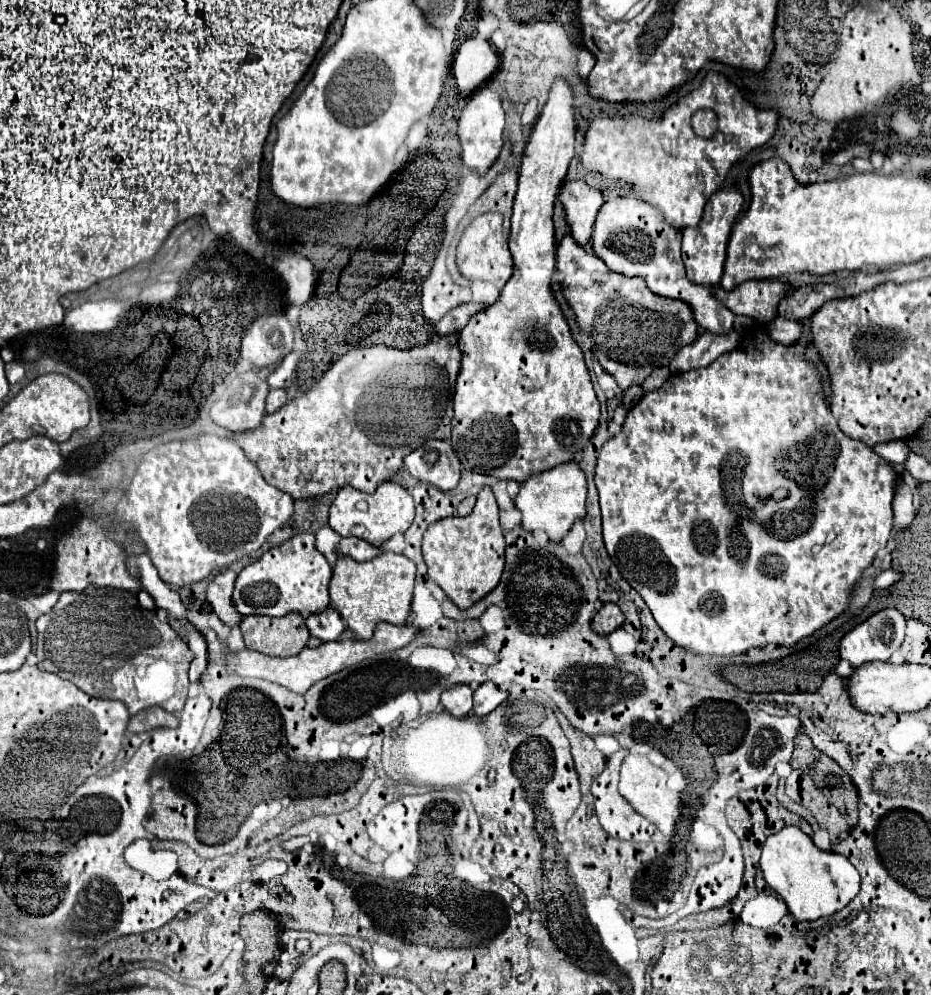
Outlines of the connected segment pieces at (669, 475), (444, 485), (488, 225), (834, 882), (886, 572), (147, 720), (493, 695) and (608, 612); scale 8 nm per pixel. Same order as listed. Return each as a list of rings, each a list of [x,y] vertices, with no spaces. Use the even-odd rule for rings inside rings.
[[[765,327],[753,329],[755,335],[751,339],[745,339],[739,349],[721,355],[707,367],[691,369],[681,375],[675,373],[663,383],[661,389],[645,393],[643,399],[629,411],[621,433],[603,445],[595,469],[595,485],[599,491],[603,515],[603,539],[609,557],[621,571],[623,579],[627,579],[627,583],[643,597],[663,633],[679,647],[705,657],[731,657],[747,653],[755,647],[763,649],[767,645],[795,647],[801,639],[811,637],[823,629],[849,607],[863,571],[873,563],[877,551],[887,545],[893,521],[891,499],[895,469],[879,455],[875,455],[875,451],[865,443],[843,435],[835,417],[831,415],[831,409],[825,403],[819,373],[811,363],[795,353],[795,347],[785,347],[771,341]],[[779,489],[785,489],[787,495],[785,499],[775,501],[773,495]],[[829,531],[835,531],[837,537],[831,545],[825,545]],[[815,545],[823,545],[819,553],[813,553]]]
[[[427,441],[407,455],[405,467],[419,481],[429,481],[443,491],[455,489],[461,479],[461,463],[449,441]]]
[[[495,213],[481,215],[479,219],[469,223],[457,247],[457,265],[459,265],[459,271],[469,281],[487,281],[487,283],[493,283],[497,289],[503,289],[503,285],[511,277],[513,259],[507,247],[507,235],[503,231],[501,215],[495,215]]]
[[[783,827],[779,833],[767,837],[767,841],[763,845],[763,855],[761,855],[759,865],[761,865],[761,871],[763,871],[763,877],[765,877],[767,885],[773,887],[783,897],[783,901],[789,907],[789,913],[797,921],[815,921],[819,917],[833,915],[835,911],[843,909],[859,893],[859,881],[861,879],[859,879],[859,873],[853,867],[853,863],[847,857],[839,855],[839,853],[817,849],[813,845],[811,837],[805,835],[797,827]]]
[[[883,569],[883,571],[879,571],[879,573],[875,575],[873,587],[875,587],[875,589],[887,589],[887,587],[893,585],[897,579],[899,579],[899,573],[897,573],[897,571],[893,571],[893,569]]]
[[[151,707],[145,711],[139,711],[137,715],[133,715],[129,719],[127,729],[133,733],[143,733],[143,731],[151,731],[157,727],[177,727],[177,717],[161,707]]]
[[[485,681],[473,693],[473,713],[483,717],[499,707],[507,699],[507,691],[501,691],[493,681]]]
[[[603,603],[603,607],[595,613],[591,621],[591,629],[595,629],[599,635],[609,635],[611,631],[619,629],[623,625],[625,617],[621,609],[615,603]]]

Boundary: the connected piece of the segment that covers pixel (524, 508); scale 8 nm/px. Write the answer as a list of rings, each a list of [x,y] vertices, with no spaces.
[[[567,461],[563,465],[553,467],[551,471],[543,471],[533,475],[521,485],[519,495],[515,497],[517,509],[523,513],[523,527],[527,531],[545,531],[549,539],[561,541],[573,521],[577,517],[585,517],[585,497],[587,497],[587,481],[585,473],[575,461]]]

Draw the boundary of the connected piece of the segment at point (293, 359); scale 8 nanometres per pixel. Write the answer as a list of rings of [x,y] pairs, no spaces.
[[[289,353],[289,355],[283,359],[283,363],[267,377],[267,383],[269,383],[271,387],[289,387],[289,385],[291,385],[291,373],[293,373],[297,361],[299,361],[297,355],[295,355],[295,353]]]

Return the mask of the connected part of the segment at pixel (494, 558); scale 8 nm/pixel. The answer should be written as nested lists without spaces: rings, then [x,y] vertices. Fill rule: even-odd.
[[[483,487],[479,491],[471,515],[439,519],[431,523],[423,535],[423,559],[429,567],[429,577],[461,609],[471,607],[475,601],[497,587],[505,565],[503,551],[505,539],[499,527],[499,507],[491,487]]]

